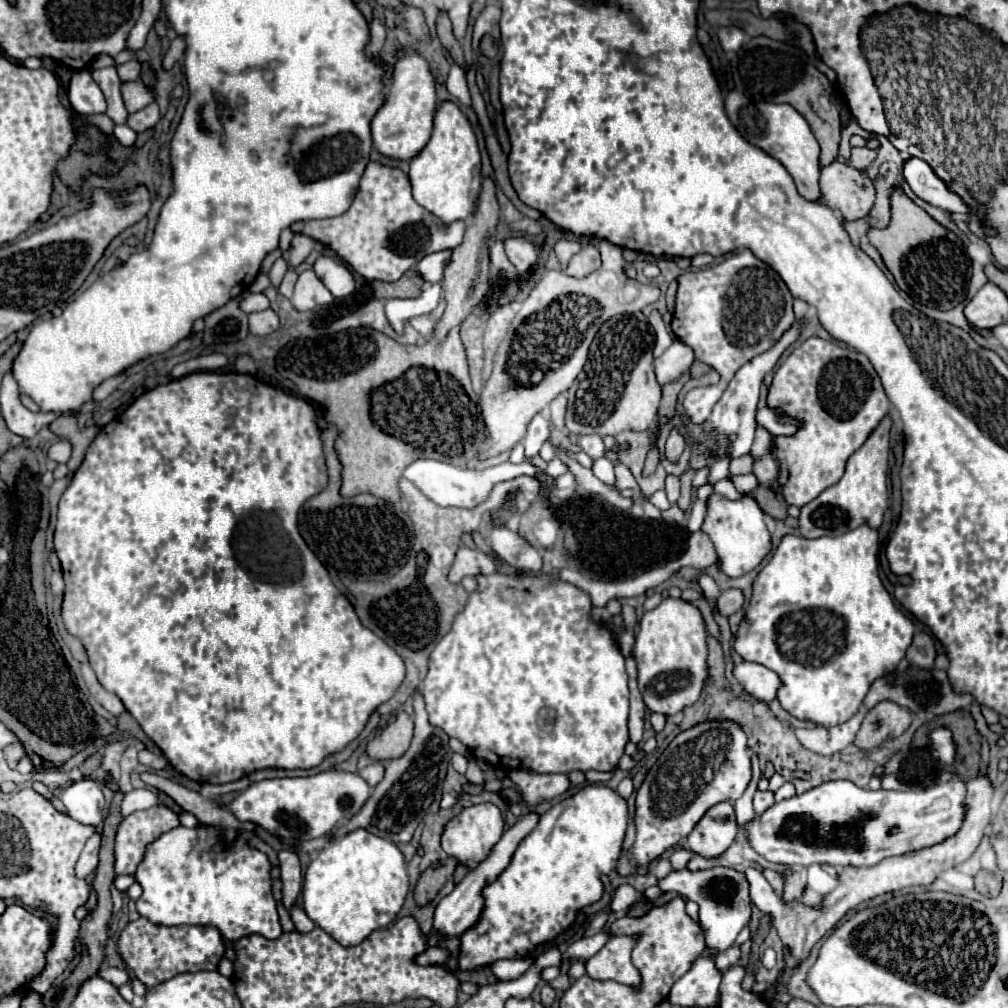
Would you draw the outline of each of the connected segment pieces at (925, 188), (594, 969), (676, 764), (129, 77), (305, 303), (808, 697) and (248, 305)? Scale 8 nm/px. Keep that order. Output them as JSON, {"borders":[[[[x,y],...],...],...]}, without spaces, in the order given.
{"borders":[[[[911,158],[905,162],[905,180],[911,186],[911,190],[925,202],[929,202],[931,206],[937,206],[945,212],[961,212],[961,214],[969,214],[969,206],[961,200],[961,196],[957,196],[953,190],[947,188],[947,184],[933,172],[933,168],[919,160],[919,158]]],[[[613,936],[593,958],[587,960],[587,974],[597,980],[617,980],[633,990],[641,988],[641,974],[629,956],[637,936]]],[[[729,720],[703,722],[677,734],[637,790],[637,836],[629,850],[631,864],[639,868],[647,866],[665,850],[679,844],[713,804],[737,800],[745,792],[749,780],[751,762],[747,754],[747,736],[737,724]]],[[[129,60],[121,66],[115,66],[117,72],[119,72],[119,78],[121,82],[133,82],[133,80],[139,80],[141,78],[141,66],[137,60]]],[[[305,270],[299,274],[299,280],[291,296],[291,304],[295,310],[307,312],[307,310],[313,310],[315,306],[323,306],[331,302],[333,302],[331,292],[323,286],[323,282],[315,276],[313,270]]],[[[859,526],[851,532],[845,532],[843,536],[821,536],[821,538],[815,538],[815,540],[807,540],[803,536],[785,536],[781,540],[781,544],[777,546],[775,554],[771,556],[771,560],[763,566],[763,570],[753,580],[751,602],[745,610],[743,622],[739,624],[733,648],[743,660],[753,660],[757,664],[767,666],[775,674],[779,674],[781,686],[777,690],[777,700],[791,716],[795,716],[799,720],[811,720],[811,722],[821,724],[821,726],[837,726],[837,724],[849,720],[859,710],[859,706],[861,706],[867,690],[871,688],[871,684],[877,678],[893,672],[895,666],[905,656],[907,648],[911,646],[913,622],[893,604],[889,592],[885,590],[885,586],[879,578],[879,570],[877,570],[877,552],[879,552],[879,536],[877,536],[877,530],[873,530],[869,526]]],[[[249,294],[245,298],[239,300],[239,306],[245,314],[251,314],[251,312],[259,312],[259,310],[267,310],[269,308],[269,300],[265,294]]]]}

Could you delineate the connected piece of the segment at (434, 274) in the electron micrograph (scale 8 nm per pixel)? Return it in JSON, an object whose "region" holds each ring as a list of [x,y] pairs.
{"region":[[[449,250],[429,254],[429,256],[425,256],[425,258],[417,264],[417,274],[419,274],[427,284],[435,284],[435,282],[443,280],[443,270],[445,270],[449,258],[451,258],[451,252],[449,252]]]}

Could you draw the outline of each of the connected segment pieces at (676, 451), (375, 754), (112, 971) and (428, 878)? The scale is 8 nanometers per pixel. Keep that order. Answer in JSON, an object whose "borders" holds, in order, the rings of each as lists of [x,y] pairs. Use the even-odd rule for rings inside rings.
{"borders":[[[[671,430],[669,438],[667,438],[667,444],[665,444],[665,456],[667,456],[667,460],[675,464],[679,460],[679,456],[681,456],[683,448],[685,448],[685,438],[677,430]]],[[[399,712],[395,722],[391,722],[379,736],[367,744],[367,756],[375,760],[401,758],[409,748],[413,738],[413,720],[407,712]]],[[[103,966],[103,968],[99,970],[99,976],[105,978],[105,980],[109,980],[113,986],[121,986],[121,984],[129,982],[129,974],[127,974],[125,970],[113,968],[113,966]]],[[[447,858],[439,868],[427,868],[421,874],[421,878],[419,878],[417,886],[415,886],[415,902],[417,902],[417,906],[429,904],[437,896],[437,892],[445,886],[445,882],[453,876],[455,868],[457,868],[455,858]]]]}

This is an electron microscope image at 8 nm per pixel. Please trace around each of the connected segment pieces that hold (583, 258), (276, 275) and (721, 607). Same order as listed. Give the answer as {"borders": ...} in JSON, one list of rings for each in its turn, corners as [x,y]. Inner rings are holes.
{"borders":[[[[585,244],[569,262],[567,274],[573,278],[585,278],[601,266],[599,250],[593,244]]],[[[279,258],[279,260],[273,264],[271,272],[269,272],[269,280],[271,280],[271,284],[273,284],[273,288],[275,288],[275,290],[279,288],[281,278],[285,276],[285,272],[287,272],[287,262],[285,262],[283,258]]],[[[725,590],[717,598],[717,610],[721,616],[731,616],[733,612],[741,610],[743,606],[743,592],[741,590]]]]}

